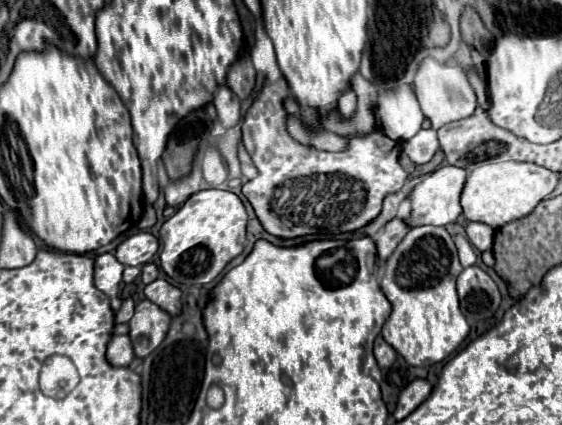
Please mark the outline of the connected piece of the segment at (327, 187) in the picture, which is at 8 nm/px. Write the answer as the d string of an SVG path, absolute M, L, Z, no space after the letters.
M279 79L277 83L267 81L263 85L263 91L247 111L247 117L243 121L243 145L247 147L255 167L259 169L259 175L243 185L243 195L253 205L263 229L279 239L307 237L315 235L317 231L325 231L325 235L337 235L363 229L377 219L383 199L391 193L397 193L407 181L407 173L399 165L401 143L391 141L383 131L375 129L365 137L349 137L349 149L343 153L327 153L317 151L315 147L299 145L291 139L285 127L287 113L283 109L283 99L287 97L287 93L289 89L283 79Z

